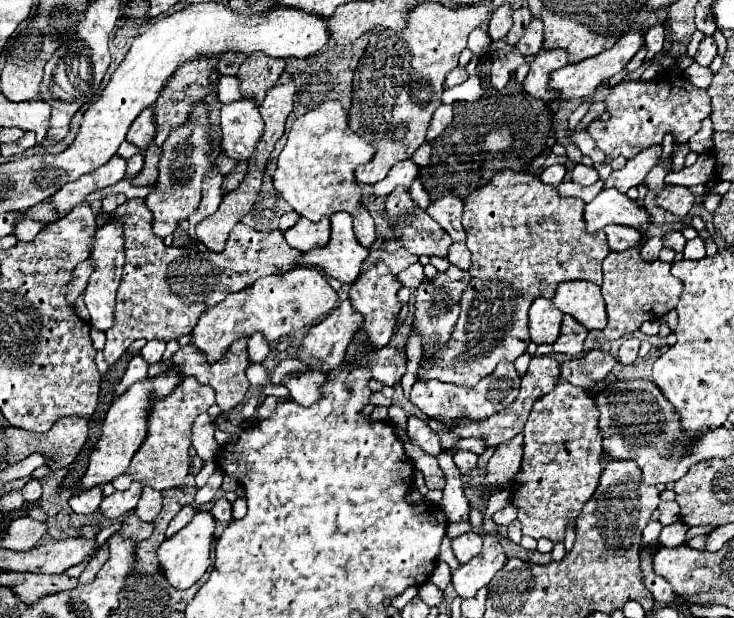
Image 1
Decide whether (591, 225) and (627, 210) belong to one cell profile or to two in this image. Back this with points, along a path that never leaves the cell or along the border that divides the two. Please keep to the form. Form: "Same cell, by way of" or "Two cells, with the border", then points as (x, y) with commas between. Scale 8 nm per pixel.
Same cell, by way of (609, 213)

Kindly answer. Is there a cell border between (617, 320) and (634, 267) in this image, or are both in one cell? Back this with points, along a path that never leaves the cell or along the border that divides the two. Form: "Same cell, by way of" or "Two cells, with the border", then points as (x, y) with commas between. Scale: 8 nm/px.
Same cell, by way of (628, 294)

